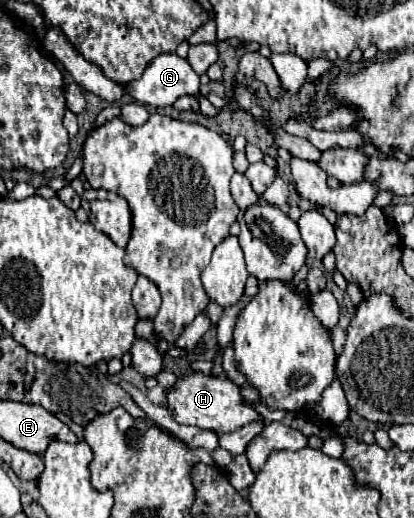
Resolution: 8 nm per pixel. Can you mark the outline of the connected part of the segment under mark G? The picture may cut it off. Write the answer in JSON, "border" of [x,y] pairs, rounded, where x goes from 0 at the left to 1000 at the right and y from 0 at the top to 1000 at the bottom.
{"border":[[[396,102],[357,125],[348,145],[329,156],[300,164],[304,180],[319,183],[333,199],[367,207],[411,207],[425,191],[444,183],[478,183],[483,149],[454,125],[449,114]]]}

